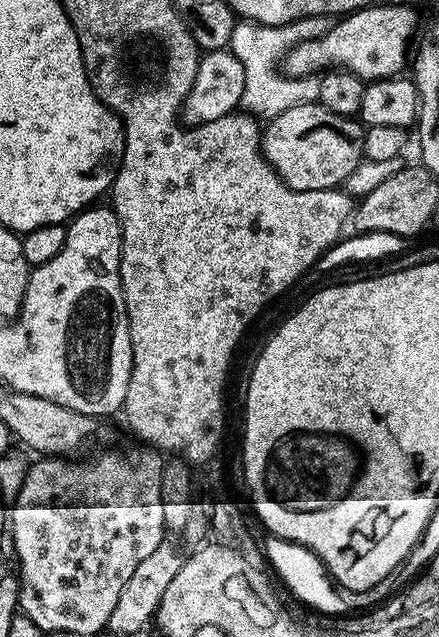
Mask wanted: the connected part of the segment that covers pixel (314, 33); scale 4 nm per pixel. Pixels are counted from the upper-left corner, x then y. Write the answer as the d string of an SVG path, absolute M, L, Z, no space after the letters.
M327 17L299 18L281 26L263 26L261 22L247 20L237 21L227 49L231 50L234 56L238 56L238 60L242 60L242 68L246 68L246 88L242 88L239 109L257 120L271 120L286 112L286 108L317 101L320 97L320 78L290 78L284 73L282 63L284 55L293 50L299 42L324 37L329 25Z

